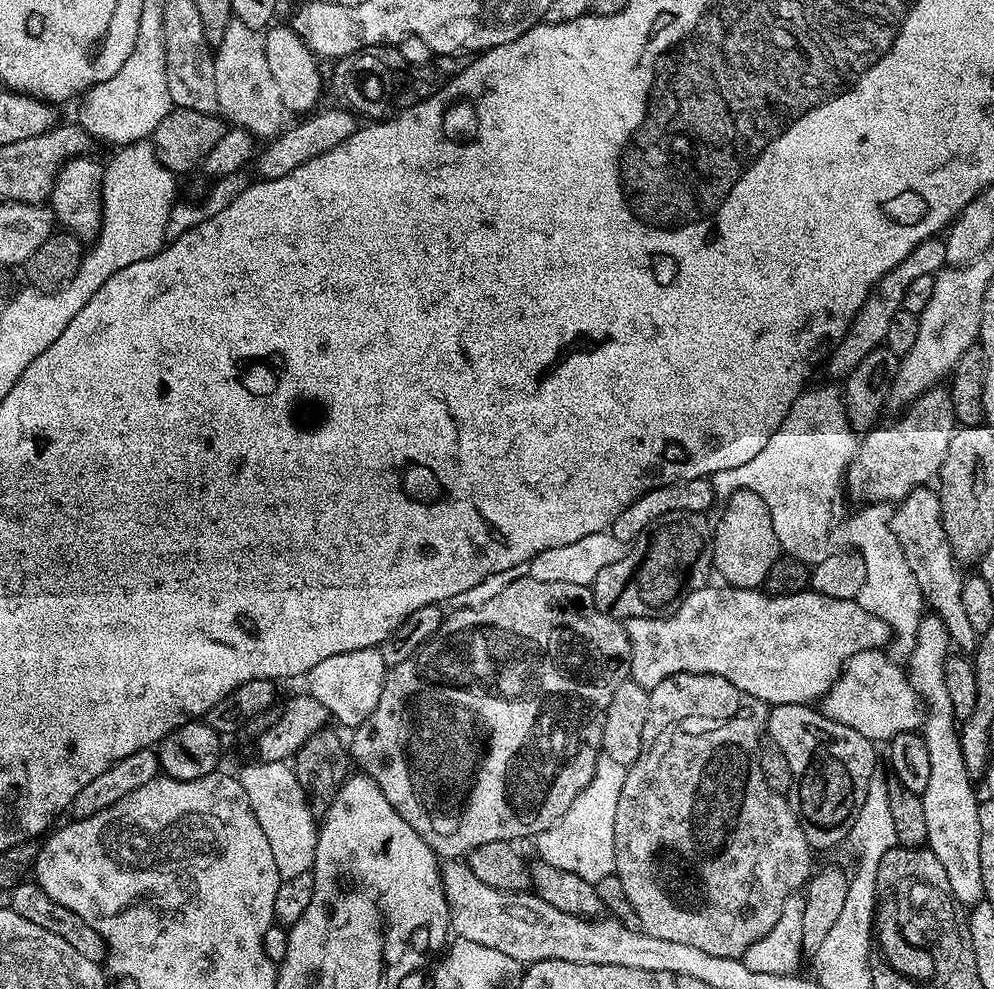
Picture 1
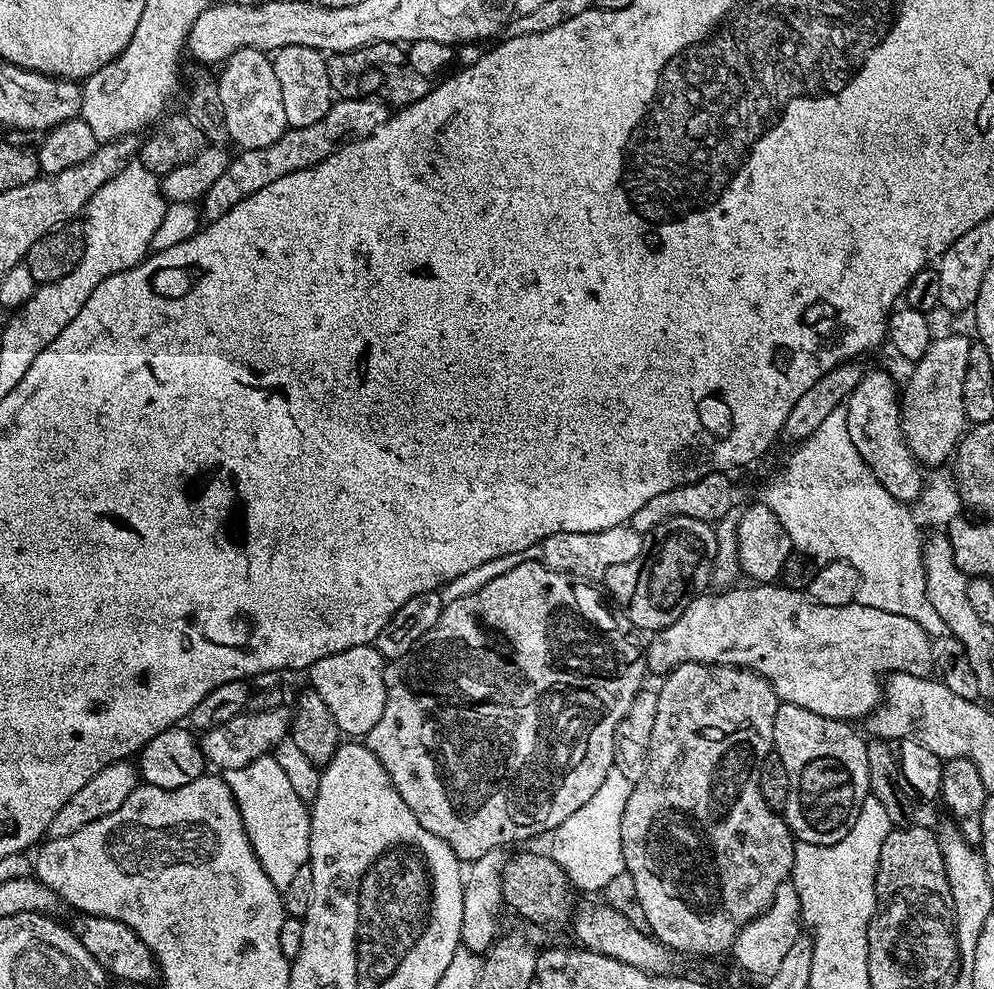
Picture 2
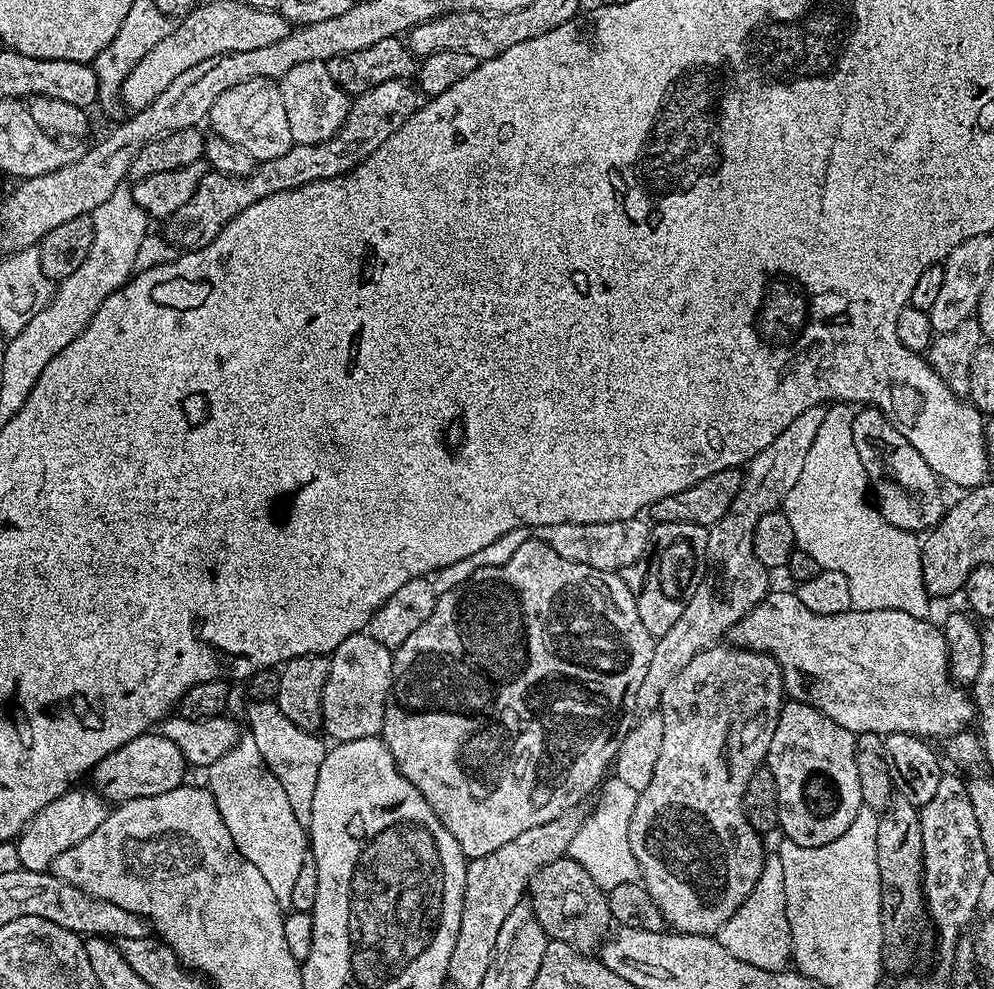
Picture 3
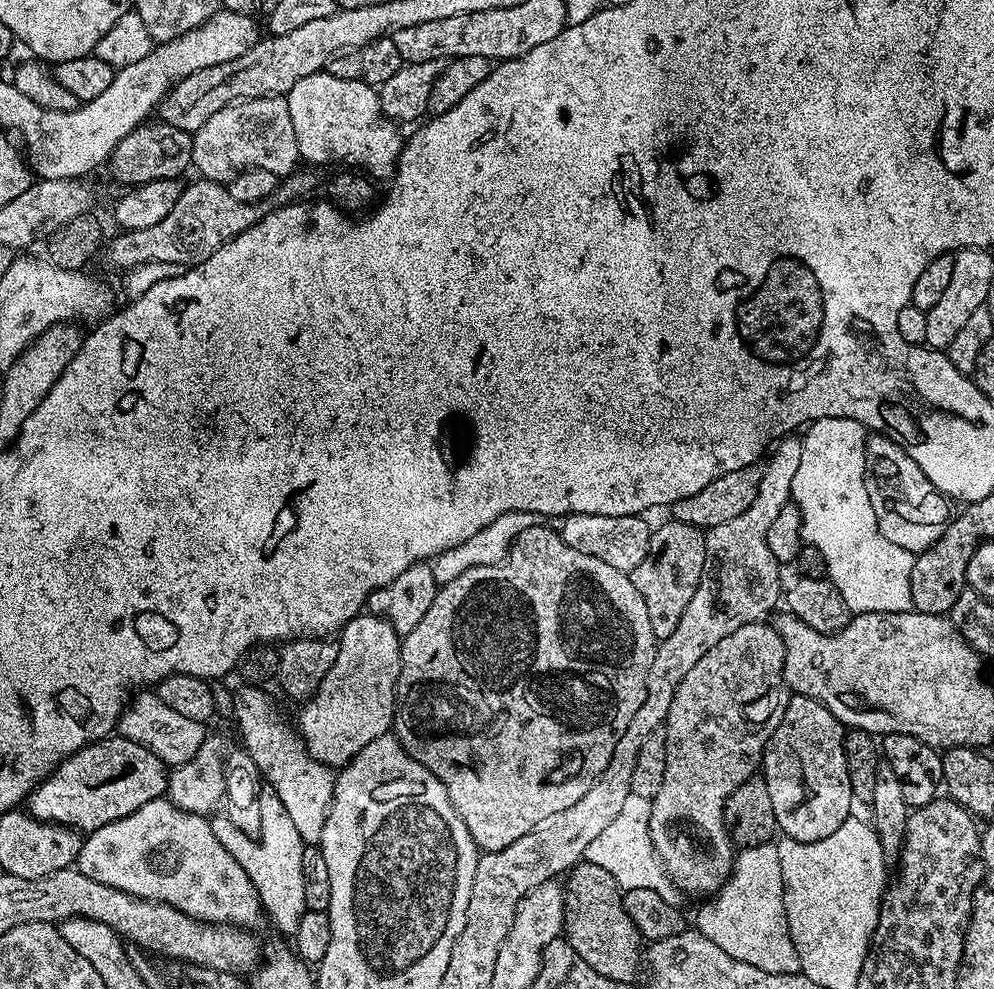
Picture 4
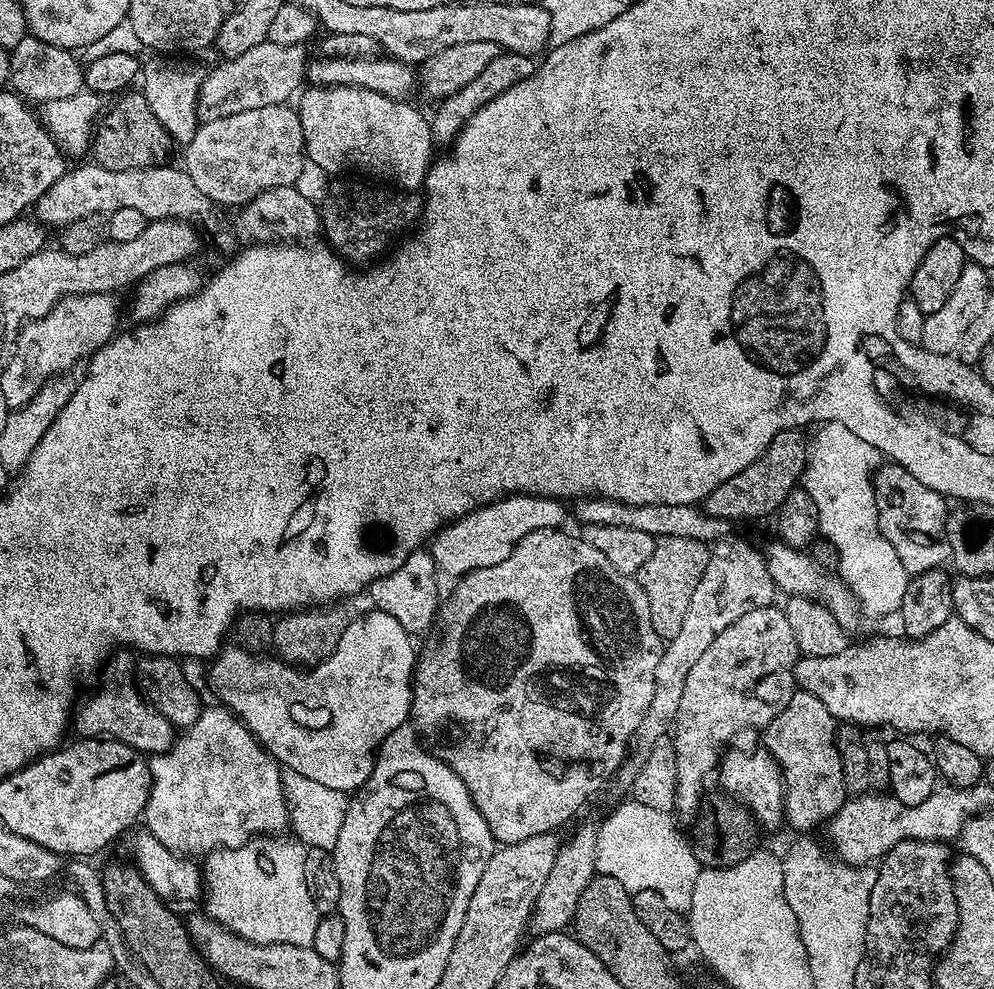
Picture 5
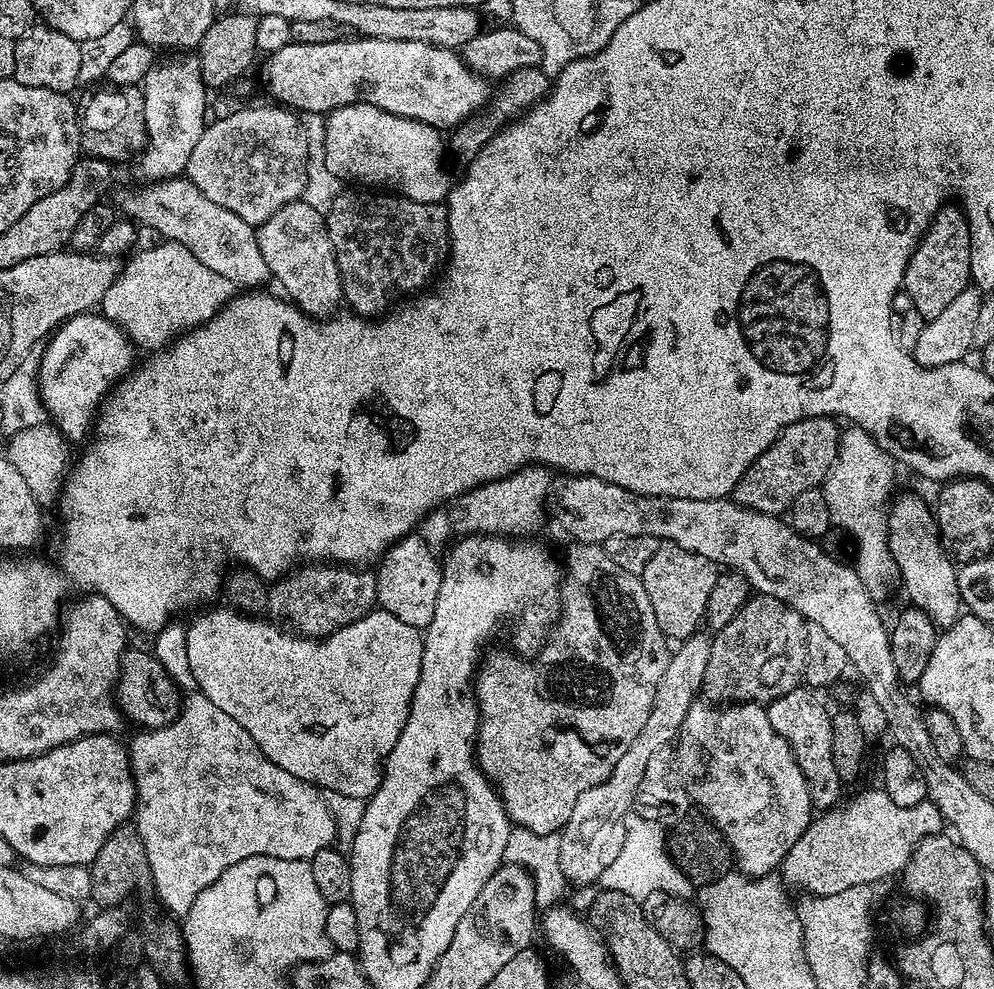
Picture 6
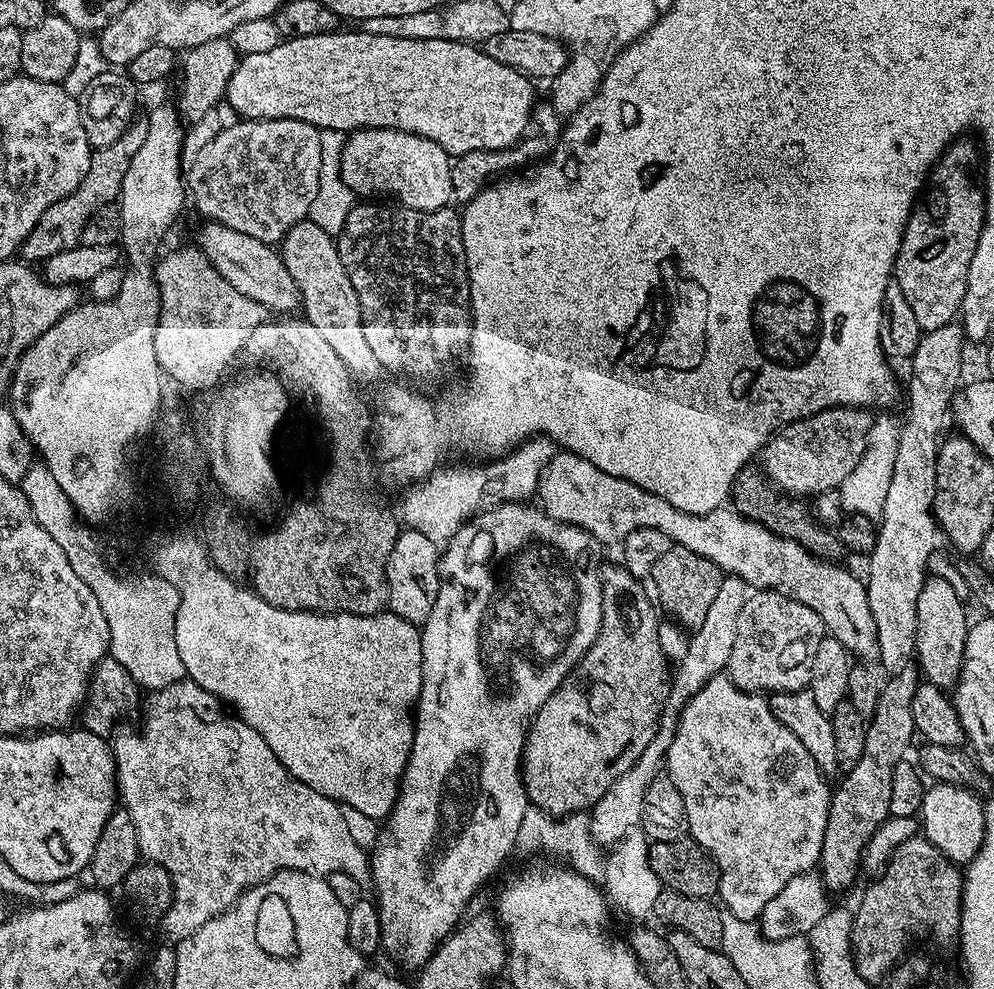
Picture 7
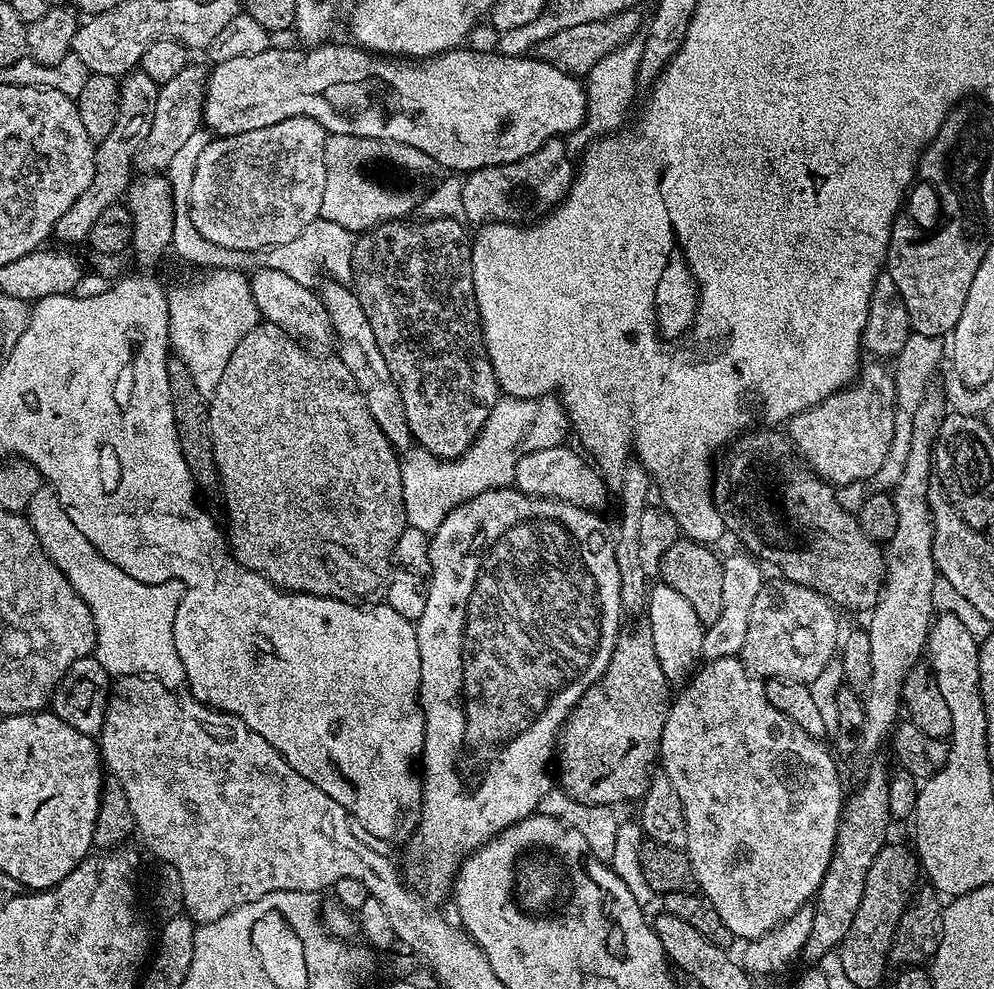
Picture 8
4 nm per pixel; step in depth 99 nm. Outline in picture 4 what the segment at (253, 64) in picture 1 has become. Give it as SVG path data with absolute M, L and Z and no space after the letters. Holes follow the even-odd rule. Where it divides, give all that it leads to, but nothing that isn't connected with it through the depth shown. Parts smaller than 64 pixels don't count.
M265 96L228 104L193 133L192 162L195 171L198 170L203 179L223 184L252 168L283 178L297 169L299 157L289 104L284 96Z

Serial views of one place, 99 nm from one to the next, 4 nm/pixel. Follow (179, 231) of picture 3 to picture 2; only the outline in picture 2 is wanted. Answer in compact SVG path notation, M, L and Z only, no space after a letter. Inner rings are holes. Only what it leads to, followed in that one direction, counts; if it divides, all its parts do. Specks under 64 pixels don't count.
M356 96L352 100L337 99L330 106L326 118L318 118L314 126L302 126L301 128L288 128L280 138L270 146L262 146L260 149L243 149L240 157L229 159L226 170L214 186L206 193L202 201L202 216L205 221L217 220L226 214L242 198L250 198L262 186L270 186L270 182L278 182L286 174L294 174L298 170L306 170L318 162L322 162L330 154L334 154L341 144L349 140L361 140L382 122L386 122L390 115L389 105L376 99L375 96Z

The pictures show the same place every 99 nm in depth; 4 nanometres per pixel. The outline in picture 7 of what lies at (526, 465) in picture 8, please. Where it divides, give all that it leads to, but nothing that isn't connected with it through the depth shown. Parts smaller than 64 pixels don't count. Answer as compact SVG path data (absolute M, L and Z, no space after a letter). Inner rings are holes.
M563 450L557 451L554 459L540 476L536 496L539 507L550 518L586 530L586 534L593 536L601 545L619 545L626 538L626 534L634 534L634 530L643 528L659 530L662 534L666 534L666 538L672 541L675 547L694 550L694 554L702 554L702 558L710 558L710 562L714 562L714 566L718 566L721 573L736 576L744 581L749 589L781 592L802 602L802 606L810 606L810 610L814 610L814 614L822 618L827 635L842 642L842 646L853 657L864 662L872 662L879 657L878 630L874 626L874 614L870 614L865 581L861 577L859 580L854 573L831 564L833 562L831 559L821 558L808 552L798 542L790 538L782 538L758 522L745 520L731 507L715 508L708 514L686 514L670 506L666 498L658 498L658 494L650 494L642 490L642 486L634 486L634 482L629 480L614 478L614 474L606 474L598 470L594 462L586 462L586 458Z

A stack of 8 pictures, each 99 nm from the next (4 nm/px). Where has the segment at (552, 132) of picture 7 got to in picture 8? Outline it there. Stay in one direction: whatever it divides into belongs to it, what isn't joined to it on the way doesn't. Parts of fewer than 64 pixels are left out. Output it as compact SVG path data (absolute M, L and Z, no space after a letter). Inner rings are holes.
M560 138L547 140L537 152L522 158L518 162L499 164L489 168L479 168L464 176L462 186L462 210L465 221L473 220L476 226L483 226L493 222L498 224L519 224L535 221L552 211L565 196L574 179L574 164L570 161L570 153L565 141Z

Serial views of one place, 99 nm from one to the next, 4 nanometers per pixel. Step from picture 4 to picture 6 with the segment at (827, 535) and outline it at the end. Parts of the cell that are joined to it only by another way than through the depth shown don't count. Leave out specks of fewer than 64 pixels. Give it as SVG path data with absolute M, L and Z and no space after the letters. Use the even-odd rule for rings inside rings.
M848 426L841 431L836 462L822 485L833 525L847 532L856 544L856 573L873 594L879 594L894 580L896 572L896 563L892 561L888 545L888 510L894 496L892 483L896 480L896 468L897 461L878 446L869 432L858 426Z

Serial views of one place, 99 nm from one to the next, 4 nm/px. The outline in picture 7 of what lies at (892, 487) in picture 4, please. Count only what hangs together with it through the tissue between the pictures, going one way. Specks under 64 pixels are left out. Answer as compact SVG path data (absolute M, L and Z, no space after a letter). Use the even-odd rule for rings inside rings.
M929 575L922 586L922 594L918 594L914 656L927 683L936 684L945 690L951 689L960 678L960 669L964 666L966 638L970 627L968 612L964 609L959 594L956 593L956 586L951 580Z

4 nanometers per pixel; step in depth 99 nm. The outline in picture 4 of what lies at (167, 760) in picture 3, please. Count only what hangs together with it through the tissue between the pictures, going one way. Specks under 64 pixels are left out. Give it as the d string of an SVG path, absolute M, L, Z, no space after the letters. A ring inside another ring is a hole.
M113 734L103 740L95 740L94 743L88 744L82 750L73 752L70 758L66 758L53 772L50 772L45 780L36 786L26 801L26 811L29 816L33 816L35 820L44 820L47 824L65 824L67 828L74 828L81 834L87 834L98 830L103 824L114 822L118 818L126 818L126 814L134 814L134 810L138 810L138 806L146 806L146 802L154 802L161 799L168 790L169 769L158 758L158 754L154 754L150 750L146 750L146 746L138 746L138 742L130 742L119 734Z

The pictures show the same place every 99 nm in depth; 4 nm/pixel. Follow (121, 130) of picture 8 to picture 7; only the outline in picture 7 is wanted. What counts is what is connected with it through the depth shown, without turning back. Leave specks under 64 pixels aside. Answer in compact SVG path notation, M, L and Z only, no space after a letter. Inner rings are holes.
M133 119L128 129L114 142L110 142L110 146L93 151L86 178L82 178L80 185L69 196L54 202L54 206L50 206L50 210L38 218L38 226L34 226L34 230L20 245L19 255L25 261L43 262L62 250L70 250L81 244L82 230L86 230L86 222L90 222L92 215L102 206L119 201L122 178L126 178L126 166L130 166L130 158L138 154L142 142L146 142L147 129L147 119Z

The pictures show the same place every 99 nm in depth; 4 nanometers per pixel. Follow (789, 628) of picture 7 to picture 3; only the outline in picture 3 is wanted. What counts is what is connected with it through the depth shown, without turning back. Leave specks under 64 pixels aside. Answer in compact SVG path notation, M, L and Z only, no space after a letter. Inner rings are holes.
M722 646L703 648L701 652L694 654L694 658L690 658L688 665L678 670L670 686L666 686L666 694L662 694L662 702L658 709L662 714L662 754L658 754L658 766L654 766L654 778L650 786L646 786L646 790L639 792L629 828L630 850L637 859L639 879L650 894L650 898L654 898L658 910L662 910L665 925L677 932L699 936L716 936L720 927L736 913L738 906L742 906L750 890L754 890L762 874L766 849L760 841L763 840L761 833L757 832L754 826L750 826L744 813L744 784L750 782L750 774L754 774L754 770L767 761L770 738L774 738L774 726L778 726L780 711L786 703L784 679L778 662L773 656L769 656L766 652L752 652L749 648L739 646L720 647Z

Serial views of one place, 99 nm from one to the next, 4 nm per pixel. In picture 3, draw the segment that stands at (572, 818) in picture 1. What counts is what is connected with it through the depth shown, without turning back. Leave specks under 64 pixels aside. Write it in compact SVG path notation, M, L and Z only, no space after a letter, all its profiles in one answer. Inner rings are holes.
M612 776L603 783L601 794L594 812L583 819L580 831L568 847L568 855L586 869L600 888L608 891L624 882L637 881L639 877L637 859L630 850L629 840L630 818L633 817L639 793Z

